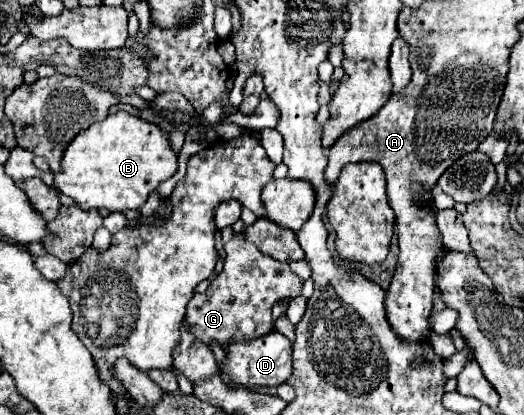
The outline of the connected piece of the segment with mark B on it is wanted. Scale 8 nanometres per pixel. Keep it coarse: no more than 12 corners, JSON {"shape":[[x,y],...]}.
{"shape":[[120,110],[70,142],[54,184],[82,210],[140,208],[178,154]]}

